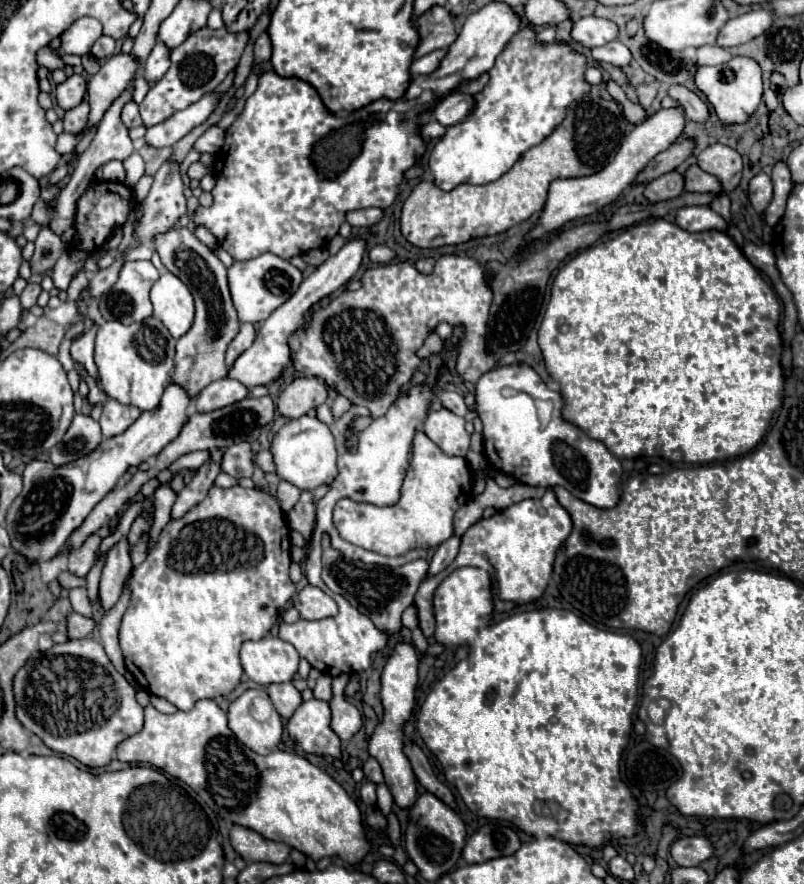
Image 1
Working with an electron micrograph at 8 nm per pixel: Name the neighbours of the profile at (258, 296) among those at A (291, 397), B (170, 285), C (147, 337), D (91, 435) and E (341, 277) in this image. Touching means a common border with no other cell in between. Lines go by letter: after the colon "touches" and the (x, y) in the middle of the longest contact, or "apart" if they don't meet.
A: apart
B: apart
C: apart
D: apart
E: touches (283, 302)

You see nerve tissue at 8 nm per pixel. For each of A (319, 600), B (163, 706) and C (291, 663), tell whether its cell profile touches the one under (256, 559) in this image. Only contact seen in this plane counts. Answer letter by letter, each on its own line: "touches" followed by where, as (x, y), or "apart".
A: touches (293, 596)
B: touches (165, 698)
C: touches (240, 649)

